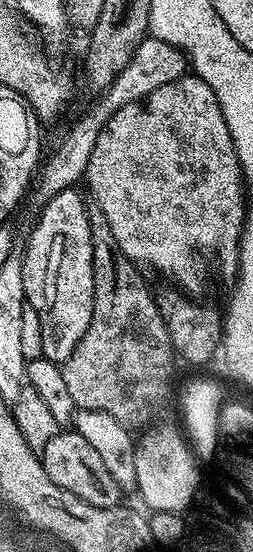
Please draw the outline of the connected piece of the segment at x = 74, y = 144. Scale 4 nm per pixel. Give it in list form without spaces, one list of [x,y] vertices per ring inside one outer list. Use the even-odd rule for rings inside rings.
[[[146,37],[141,41],[139,47],[132,56],[131,61],[120,72],[115,83],[106,93],[102,94],[68,131],[57,155],[48,159],[42,164],[39,180],[40,200],[46,201],[60,191],[74,188],[85,175],[87,163],[90,161],[91,151],[94,150],[98,137],[105,129],[107,122],[115,115],[116,111],[127,106],[128,103],[144,100],[151,91],[166,86],[167,83],[175,82],[184,76],[187,71],[187,59],[181,50],[173,45],[163,43],[162,40],[155,40]],[[78,181],[78,183],[77,183]]]

